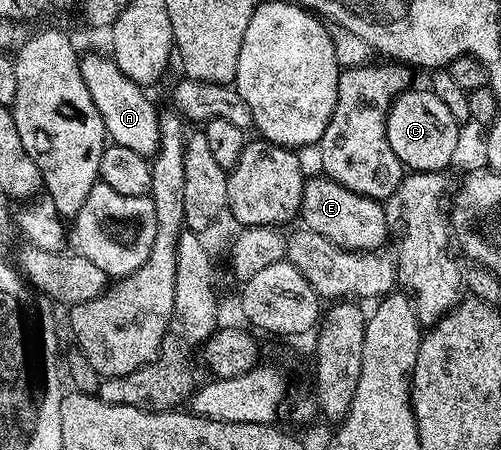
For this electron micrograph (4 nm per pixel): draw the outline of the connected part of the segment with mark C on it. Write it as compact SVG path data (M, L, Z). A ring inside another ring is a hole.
M409 89L400 92L388 108L386 141L390 149L394 149L394 157L398 157L398 161L404 164L409 172L447 172L456 150L460 147L460 127L461 124L454 117L454 113L450 113L446 104L434 97L431 89Z

